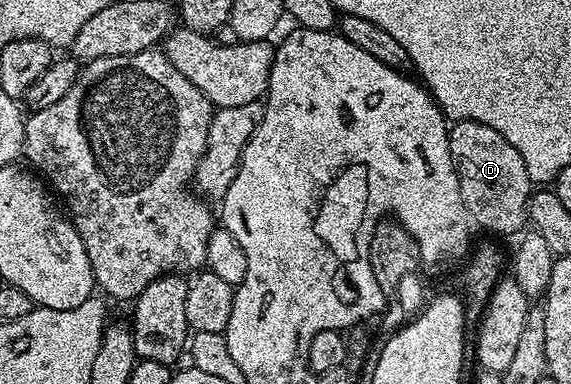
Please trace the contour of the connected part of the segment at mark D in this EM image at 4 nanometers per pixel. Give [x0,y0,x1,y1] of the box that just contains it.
[448,121,534,235]

